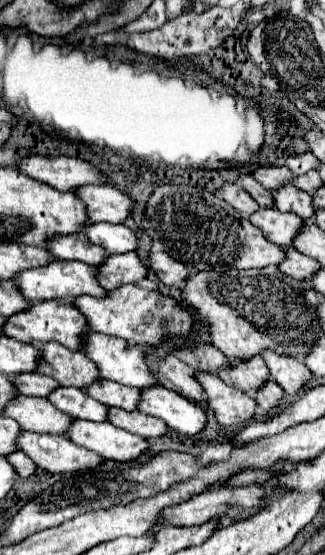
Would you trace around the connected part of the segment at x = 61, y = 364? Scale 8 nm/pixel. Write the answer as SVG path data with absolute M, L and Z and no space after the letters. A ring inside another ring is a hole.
M45 345L43 365L39 365L41 375L49 375L63 387L87 389L91 383L101 379L97 365L83 353L71 353L61 345Z

